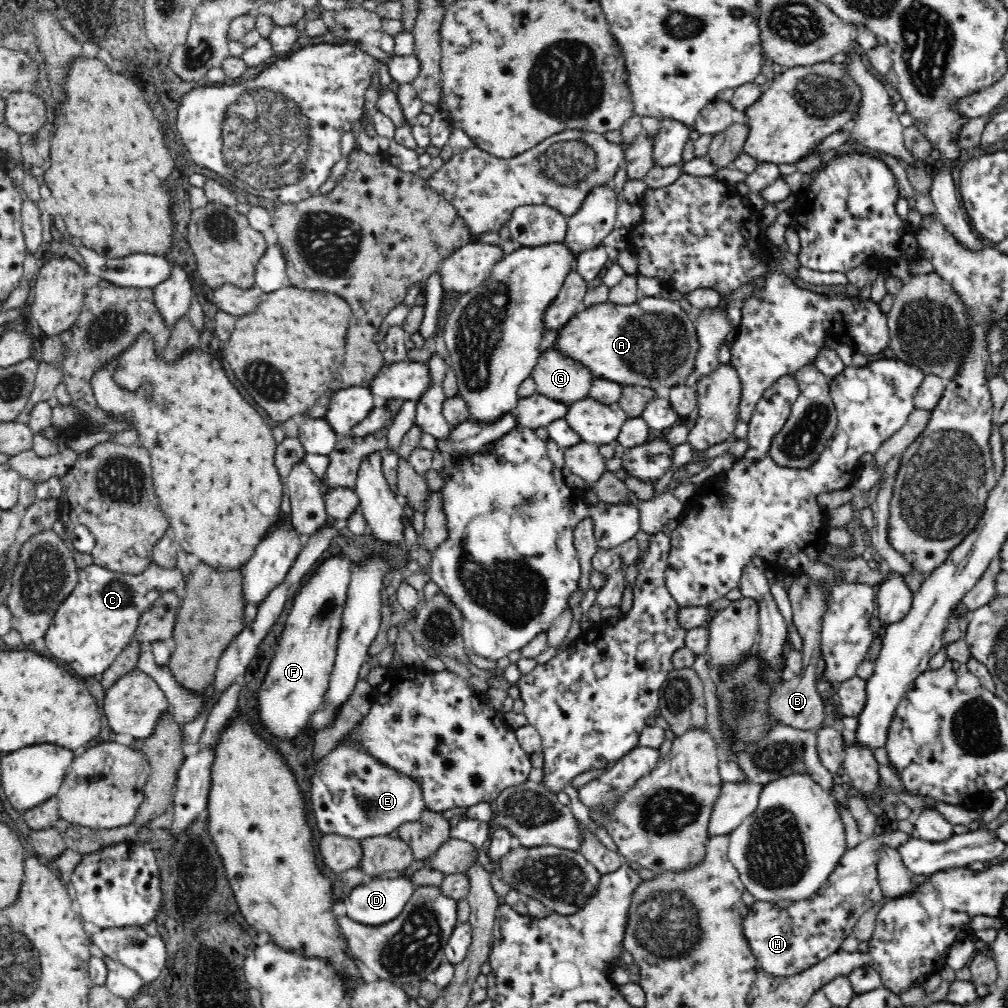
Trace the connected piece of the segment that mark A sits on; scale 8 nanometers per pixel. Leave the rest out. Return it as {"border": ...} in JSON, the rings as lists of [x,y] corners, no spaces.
{"border":[[[640,296],[634,304],[621,305],[608,301],[586,307],[559,329],[554,345],[567,358],[589,368],[594,379],[604,378],[622,386],[638,385],[654,390],[660,386],[684,384],[694,368],[696,354],[700,350],[693,313],[685,311],[677,302],[666,300],[663,296]]]}

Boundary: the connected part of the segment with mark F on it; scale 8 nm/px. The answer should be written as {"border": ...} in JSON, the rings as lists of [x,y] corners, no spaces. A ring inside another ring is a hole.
{"border":[[[348,556],[329,557],[308,575],[296,592],[291,613],[256,697],[260,726],[276,738],[294,738],[300,734],[324,702],[336,662],[352,565]]]}

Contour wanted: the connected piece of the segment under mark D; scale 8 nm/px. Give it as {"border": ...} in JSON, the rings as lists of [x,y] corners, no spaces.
{"border":[[[403,872],[374,878],[367,877],[364,883],[352,887],[350,894],[344,898],[344,905],[346,905],[347,916],[352,920],[366,927],[378,927],[400,915],[414,892],[415,887],[412,885],[411,878],[405,876]]]}

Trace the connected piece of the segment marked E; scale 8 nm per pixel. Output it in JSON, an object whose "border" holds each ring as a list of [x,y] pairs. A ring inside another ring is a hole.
{"border":[[[340,741],[315,763],[311,800],[320,835],[342,835],[364,840],[389,835],[401,824],[418,820],[426,810],[420,785],[388,768],[357,744]]]}

